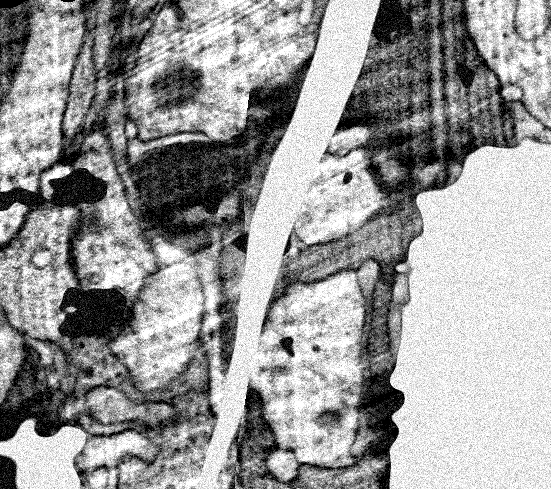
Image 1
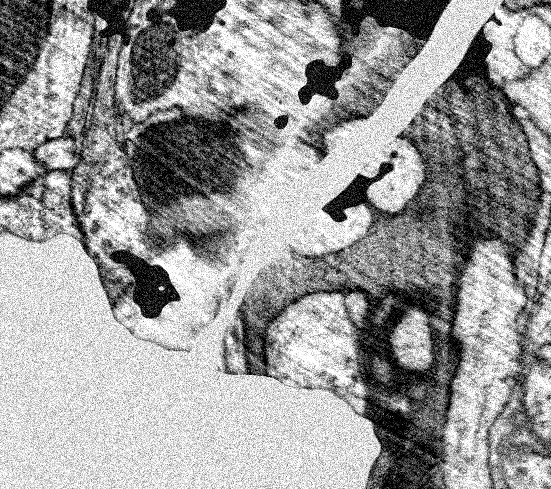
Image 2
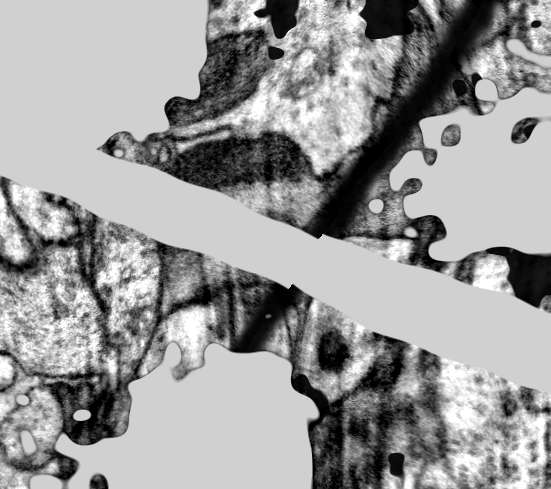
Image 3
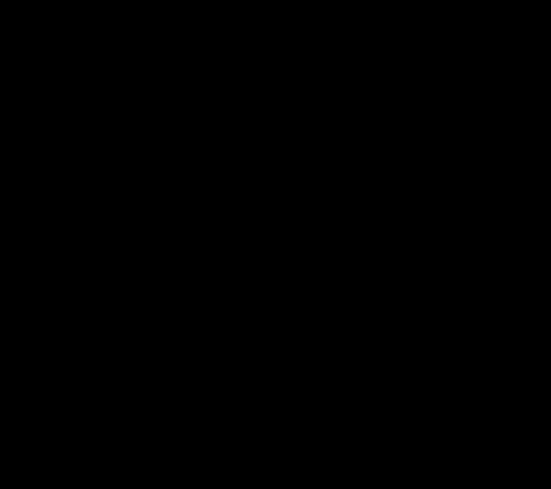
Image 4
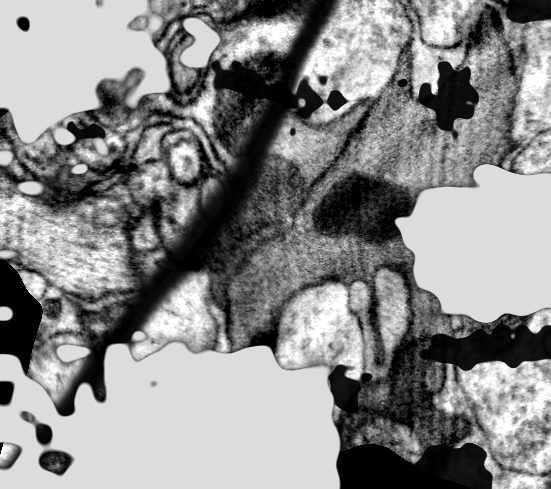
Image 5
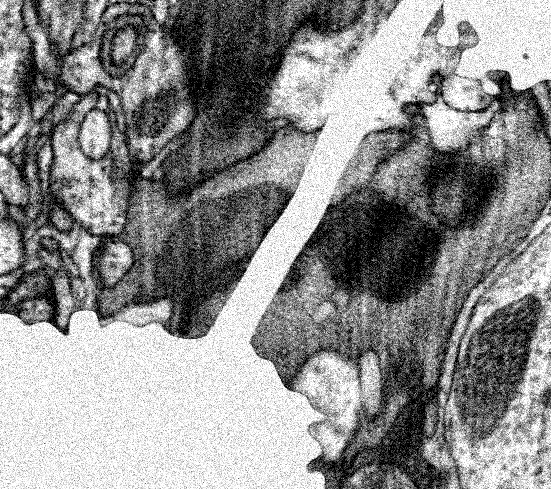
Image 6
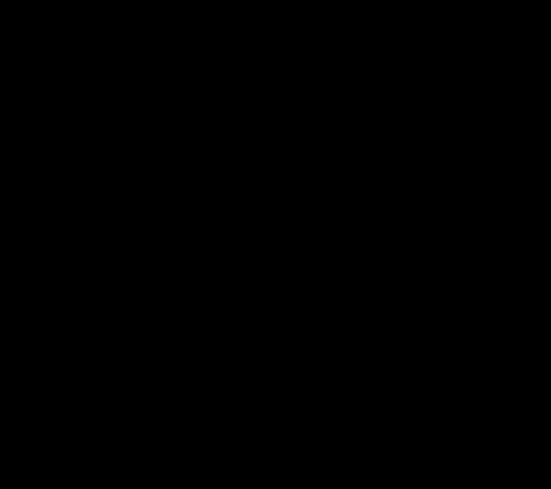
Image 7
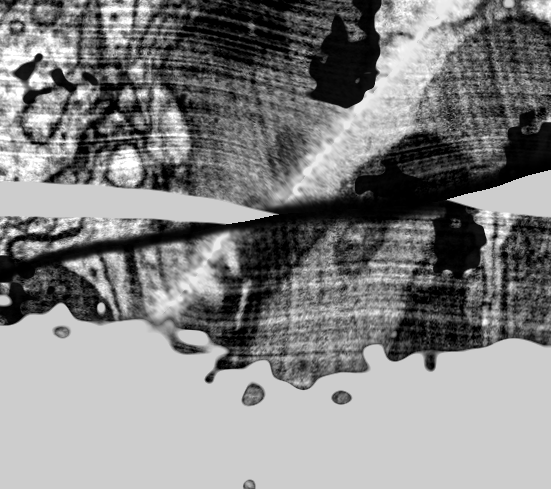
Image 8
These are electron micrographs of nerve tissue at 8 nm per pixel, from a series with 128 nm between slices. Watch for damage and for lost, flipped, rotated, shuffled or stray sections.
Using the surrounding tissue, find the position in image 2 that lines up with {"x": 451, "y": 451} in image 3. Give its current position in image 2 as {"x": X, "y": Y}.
{"x": 509, "y": 404}

